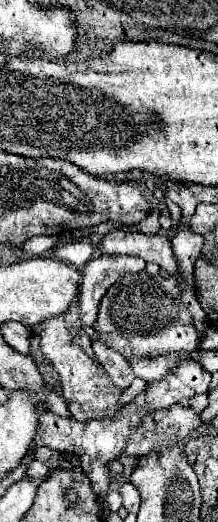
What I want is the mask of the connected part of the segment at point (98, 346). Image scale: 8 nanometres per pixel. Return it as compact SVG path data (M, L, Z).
M92 341L92 349L94 349L94 353L96 353L98 363L100 363L100 365L106 369L106 373L112 377L114 385L116 385L116 387L122 387L122 389L130 387L130 383L132 383L132 379L134 379L136 375L130 371L128 361L126 361L118 351L114 351L112 347L106 347L106 343L102 343L102 341Z

